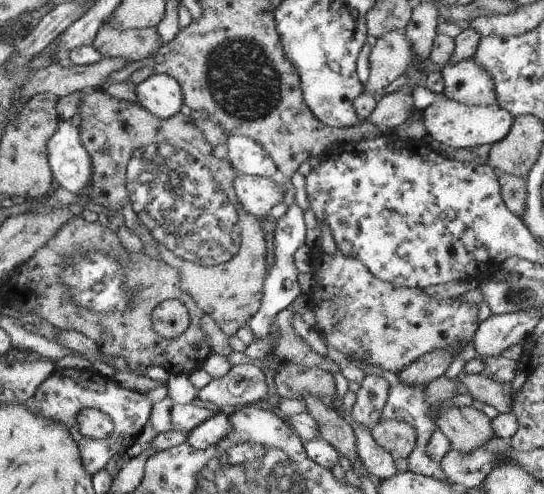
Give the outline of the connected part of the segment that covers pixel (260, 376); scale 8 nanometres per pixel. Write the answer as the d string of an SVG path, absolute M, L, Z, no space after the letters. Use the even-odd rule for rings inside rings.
M247 363L233 365L225 376L211 379L205 388L201 388L201 390L196 392L196 397L201 402L209 402L209 404L217 406L220 410L225 410L227 406L238 408L249 404L253 405L253 402L265 400L270 393L272 393L272 390L269 384L268 373L253 364Z

